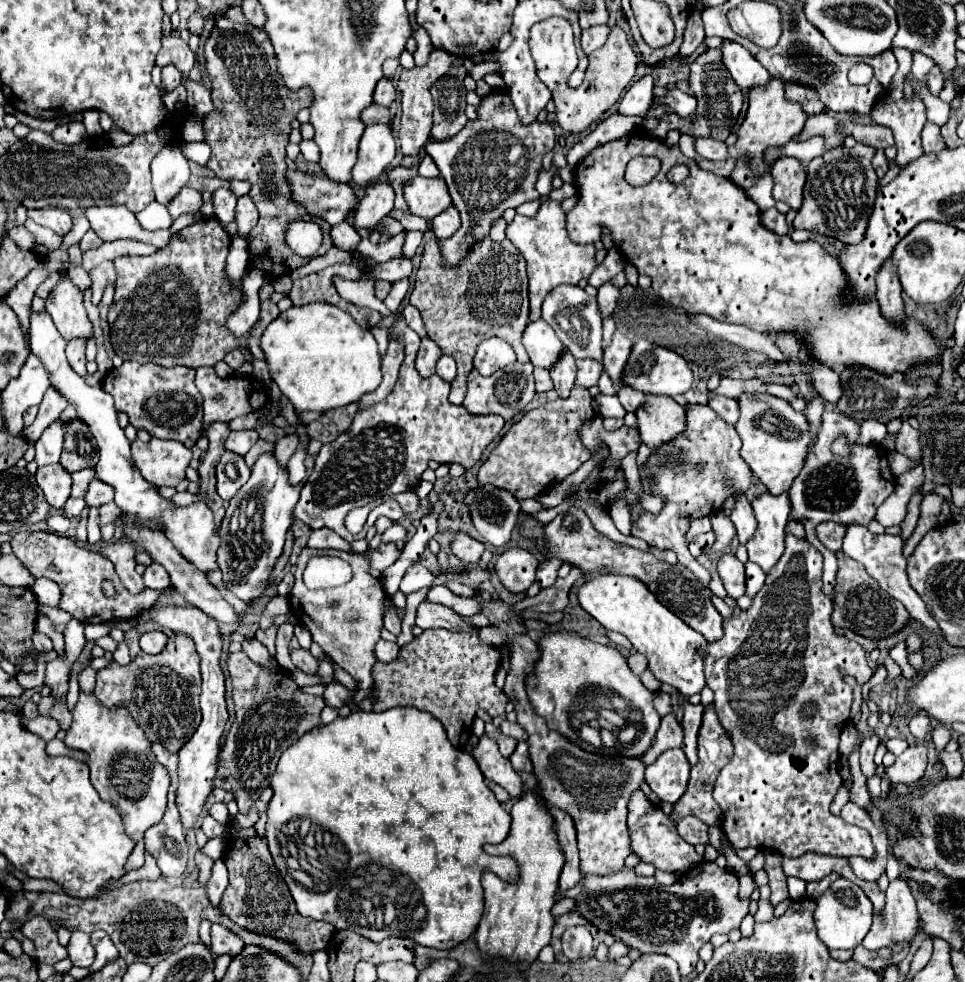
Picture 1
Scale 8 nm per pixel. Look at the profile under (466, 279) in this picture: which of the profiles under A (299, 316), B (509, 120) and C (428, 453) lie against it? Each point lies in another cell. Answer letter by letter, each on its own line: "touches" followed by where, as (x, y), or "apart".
A: apart
B: touches (461, 259)
C: touches (449, 395)

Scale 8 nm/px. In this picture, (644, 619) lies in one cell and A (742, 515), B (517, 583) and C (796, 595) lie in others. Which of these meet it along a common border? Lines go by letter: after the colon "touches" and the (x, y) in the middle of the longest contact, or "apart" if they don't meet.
A: apart
B: apart
C: touches (703, 663)

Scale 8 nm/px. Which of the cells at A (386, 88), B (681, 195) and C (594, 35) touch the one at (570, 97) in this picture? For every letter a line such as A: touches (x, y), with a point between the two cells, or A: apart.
A: apart
B: apart
C: touches (602, 44)

